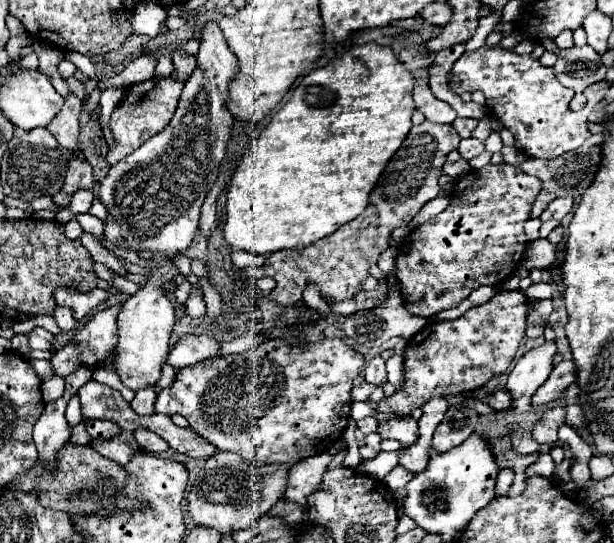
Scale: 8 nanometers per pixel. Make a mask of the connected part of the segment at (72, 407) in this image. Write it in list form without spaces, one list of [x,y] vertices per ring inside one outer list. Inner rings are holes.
[[[74,395],[70,401],[68,401],[68,409],[66,409],[66,419],[70,425],[76,425],[80,423],[80,401],[78,401],[78,395]]]

